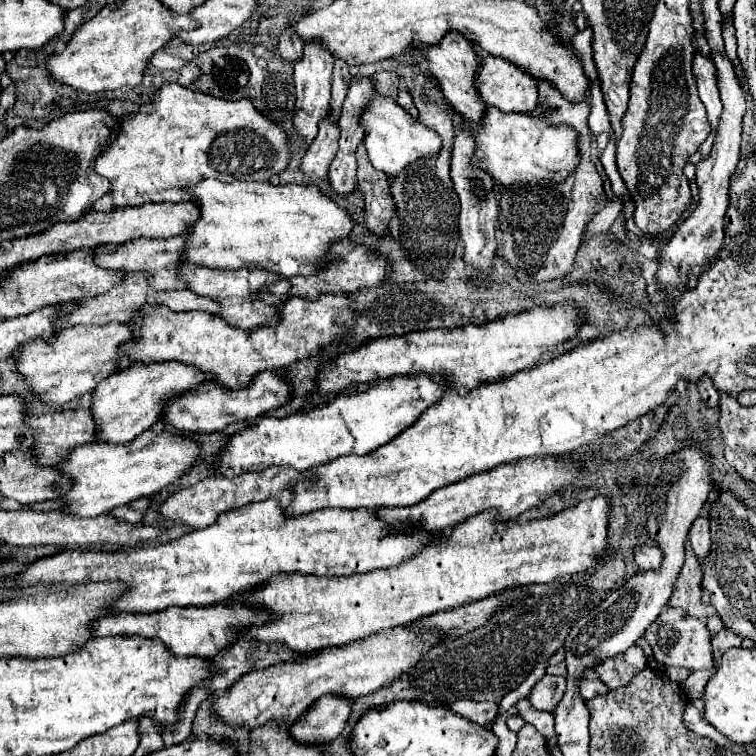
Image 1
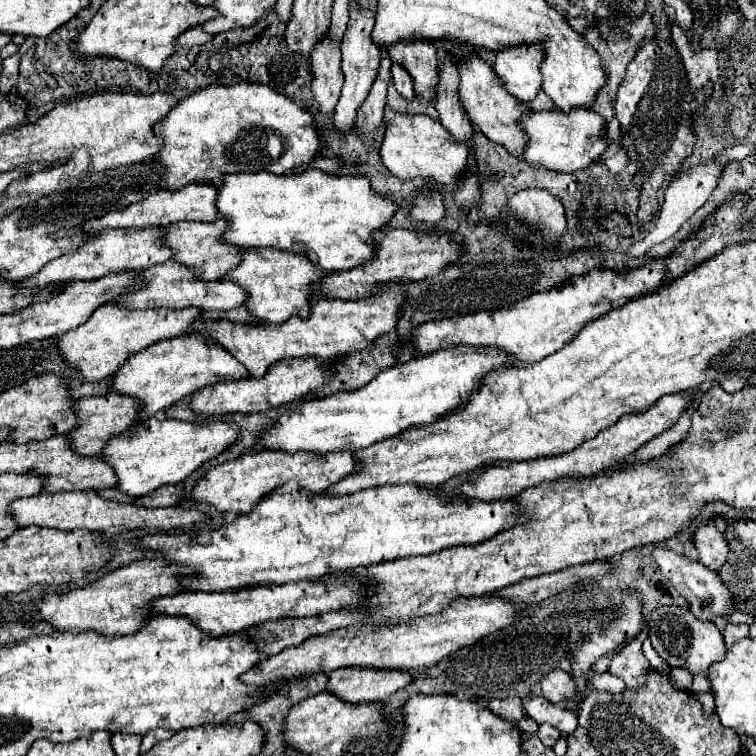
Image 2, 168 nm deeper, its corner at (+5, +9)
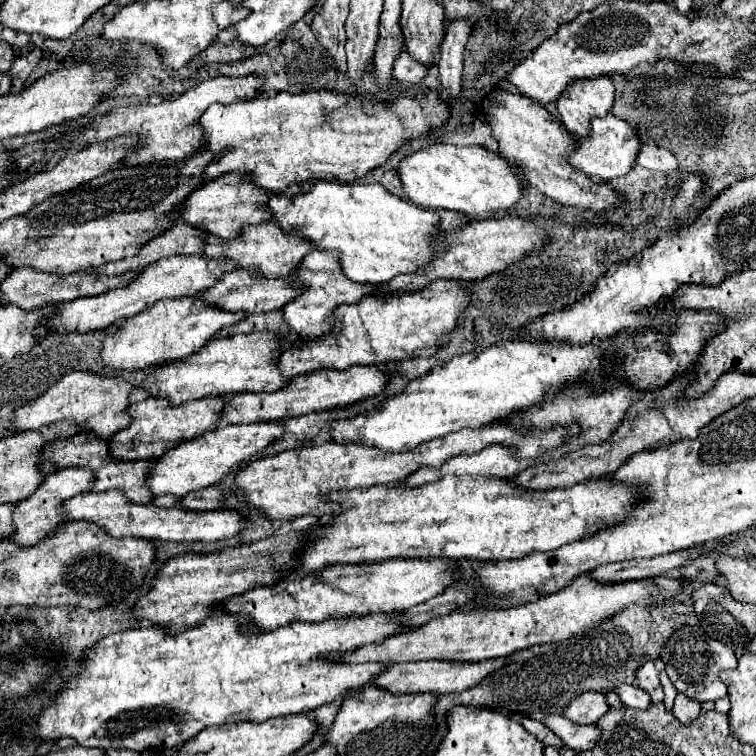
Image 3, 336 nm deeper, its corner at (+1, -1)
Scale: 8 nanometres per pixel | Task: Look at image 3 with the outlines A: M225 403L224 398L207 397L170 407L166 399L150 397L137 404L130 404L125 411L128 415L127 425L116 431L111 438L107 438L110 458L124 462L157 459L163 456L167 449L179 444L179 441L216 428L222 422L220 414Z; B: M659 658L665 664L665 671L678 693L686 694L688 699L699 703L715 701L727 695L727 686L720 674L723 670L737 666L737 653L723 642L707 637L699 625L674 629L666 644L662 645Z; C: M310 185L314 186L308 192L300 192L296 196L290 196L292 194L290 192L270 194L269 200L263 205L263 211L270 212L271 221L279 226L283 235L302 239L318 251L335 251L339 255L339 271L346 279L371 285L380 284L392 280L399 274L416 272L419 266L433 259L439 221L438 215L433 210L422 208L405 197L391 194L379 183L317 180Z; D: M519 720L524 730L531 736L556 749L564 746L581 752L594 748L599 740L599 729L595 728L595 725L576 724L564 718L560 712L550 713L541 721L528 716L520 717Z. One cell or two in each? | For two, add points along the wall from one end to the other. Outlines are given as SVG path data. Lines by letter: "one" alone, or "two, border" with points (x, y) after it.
A: one
B: one
C: one
D: two, border (541, 720), (553, 733), (564, 745)

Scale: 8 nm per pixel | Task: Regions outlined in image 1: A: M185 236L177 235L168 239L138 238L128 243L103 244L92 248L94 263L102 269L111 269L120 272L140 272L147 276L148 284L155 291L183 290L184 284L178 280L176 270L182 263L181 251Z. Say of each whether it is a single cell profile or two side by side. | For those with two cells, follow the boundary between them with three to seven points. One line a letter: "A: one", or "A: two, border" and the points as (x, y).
A: one

